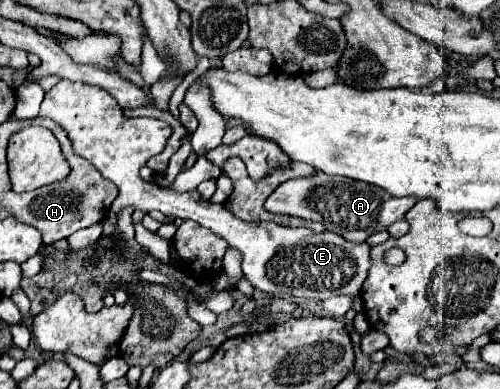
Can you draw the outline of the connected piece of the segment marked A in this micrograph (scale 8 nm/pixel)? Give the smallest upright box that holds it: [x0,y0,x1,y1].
[265,171,417,243]

